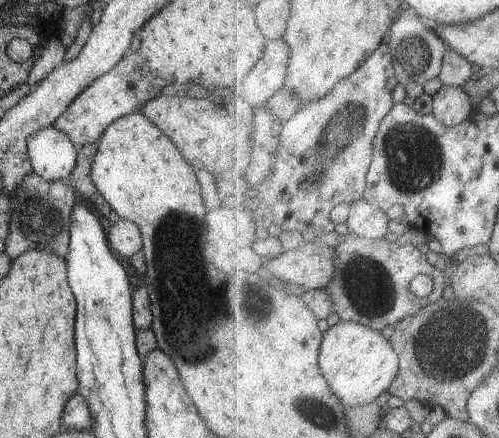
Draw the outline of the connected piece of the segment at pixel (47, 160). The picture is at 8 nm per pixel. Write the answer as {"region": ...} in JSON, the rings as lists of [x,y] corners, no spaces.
{"region":[[[49,125],[33,131],[26,143],[33,173],[51,182],[69,180],[78,152],[66,132]]]}

